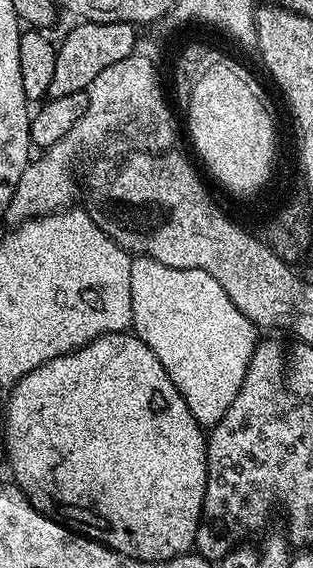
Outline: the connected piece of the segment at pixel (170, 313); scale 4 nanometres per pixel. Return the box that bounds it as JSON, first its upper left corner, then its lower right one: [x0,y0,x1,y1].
[131,256,259,428]

